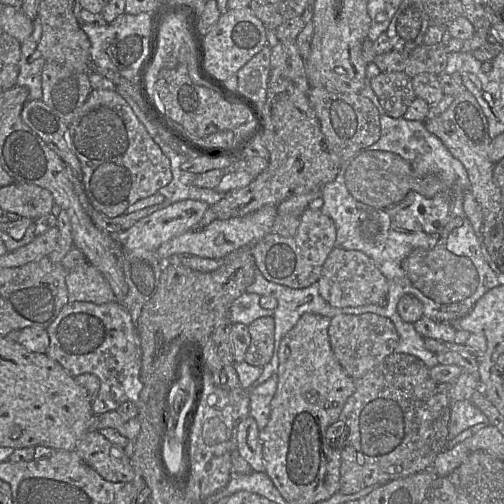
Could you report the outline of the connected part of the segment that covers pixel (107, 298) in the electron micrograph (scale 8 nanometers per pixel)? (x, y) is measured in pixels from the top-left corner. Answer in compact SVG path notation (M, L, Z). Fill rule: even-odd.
M88 262L68 271L66 286L69 302L86 301L100 305L117 301L108 281Z

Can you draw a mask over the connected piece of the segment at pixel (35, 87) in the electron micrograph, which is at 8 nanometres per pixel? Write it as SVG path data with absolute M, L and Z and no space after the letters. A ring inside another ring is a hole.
M39 17L33 20L33 32L21 42L20 69L17 85L26 87L29 100L40 100L42 92L42 70L46 63L37 49L42 35L42 25Z

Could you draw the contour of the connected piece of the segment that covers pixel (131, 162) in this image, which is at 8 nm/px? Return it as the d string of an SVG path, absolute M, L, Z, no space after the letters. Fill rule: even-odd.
M92 89L68 125L67 144L81 164L81 182L94 209L114 218L172 180L170 160L116 90Z

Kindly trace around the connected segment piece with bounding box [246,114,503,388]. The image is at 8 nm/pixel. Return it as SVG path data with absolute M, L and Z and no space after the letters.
M384 114L380 115L380 129L379 140L345 161L335 180L321 187L320 201L312 207L319 207L335 223L335 247L361 251L373 260L389 283L387 303L360 307L333 307L320 296L317 282L306 288L294 289L267 280L256 269L254 281L246 288L246 292L271 296L277 300L277 307L273 314L275 322L273 356L263 367L260 377L253 382L251 388L277 374L280 342L305 313L319 314L330 319L341 313L351 315L374 313L385 316L393 322L399 335L399 342L394 352L414 355L429 368L436 366L439 364L437 356L425 347L424 337L415 330L412 323L400 317L397 311L399 299L405 294L414 295L423 305L423 316L436 321L455 322L466 316L486 292L502 284L503 277L489 263L481 238L474 231L469 220L451 216L450 189L462 189L464 194L471 190L464 165L450 153L437 136L427 131L422 121L406 120L403 117L393 118Z

